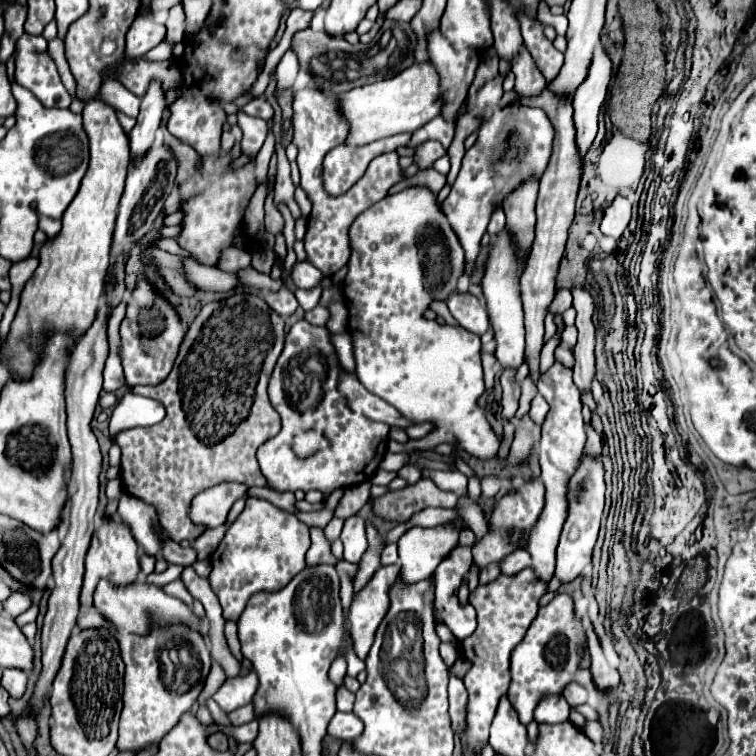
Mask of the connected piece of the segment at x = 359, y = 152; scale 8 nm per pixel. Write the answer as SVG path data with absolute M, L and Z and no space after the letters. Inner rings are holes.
M401 133L401 135L379 139L361 147L345 147L345 145L333 147L333 151L329 151L323 159L325 191L333 197L343 195L345 191L351 189L351 185L355 185L361 179L361 175L365 173L373 157L387 151L395 151L397 147L405 147L409 139L411 135Z

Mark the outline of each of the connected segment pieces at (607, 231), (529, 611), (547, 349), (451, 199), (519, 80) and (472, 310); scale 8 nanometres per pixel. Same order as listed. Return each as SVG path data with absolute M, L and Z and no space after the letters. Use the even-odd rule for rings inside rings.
M615 197L615 201L605 209L601 219L601 233L613 239L619 239L629 225L631 219L631 203L625 197Z
M499 575L489 585L479 585L471 595L469 603L477 611L477 631L473 637L463 639L463 653L473 663L469 673L465 675L465 687L469 691L469 705L467 705L467 735L469 741L479 753L481 745L489 739L489 727L499 703L499 697L509 689L511 673L509 673L509 657L511 651L517 647L517 643L525 637L531 621L537 615L539 599L545 593L545 583L519 583L515 577ZM471 645L473 653L467 653L467 647Z
M553 335L553 339L547 345L543 345L543 349L541 349L541 361L539 361L539 375L543 375L553 365L553 361L555 361L553 353L555 353L557 343L559 343L557 335Z
M525 105L503 107L497 111L497 115L493 115L493 119L489 119L489 123L483 123L479 127L479 137L475 145L465 153L463 167L451 187L451 193L441 203L443 213L447 215L451 227L459 235L461 245L465 249L467 275L471 275L473 261L477 259L479 253L479 241L487 231L493 207L501 205L503 197L527 177L543 175L549 163L551 145L553 145L553 125L549 123L545 111L535 107L525 107Z
M525 47L521 49L521 55L517 57L517 63L513 65L511 71L515 73L515 87L513 87L513 91L517 93L517 103L523 97L537 97L537 95L541 95L541 91L547 85L545 77L537 69L533 57L529 55L529 51Z
M455 293L447 299L451 315L459 321L459 325L475 335L483 335L487 331L489 319L485 307L471 293Z

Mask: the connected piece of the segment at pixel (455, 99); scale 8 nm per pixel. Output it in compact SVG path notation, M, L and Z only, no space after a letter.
M441 31L429 35L429 57L439 73L441 81L441 117L445 121L455 121L459 109L467 97L467 89L475 77L479 57L473 51L455 51L445 43Z

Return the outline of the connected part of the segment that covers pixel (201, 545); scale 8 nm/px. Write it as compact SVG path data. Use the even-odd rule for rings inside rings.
M221 525L221 527L217 527L217 529L205 531L201 537L197 537L197 539L193 541L193 549L197 549L197 559L199 559L199 561L211 557L211 553L217 549L219 541L223 539L225 531L227 531L227 527Z

